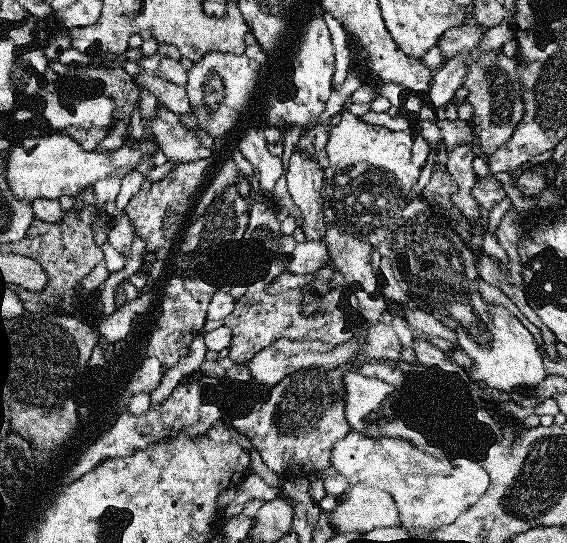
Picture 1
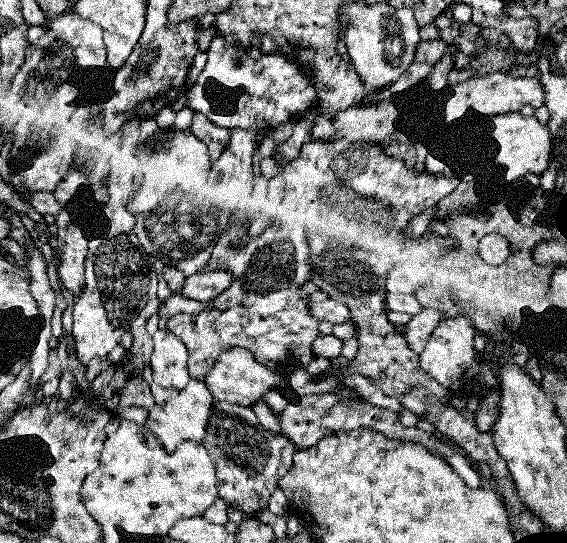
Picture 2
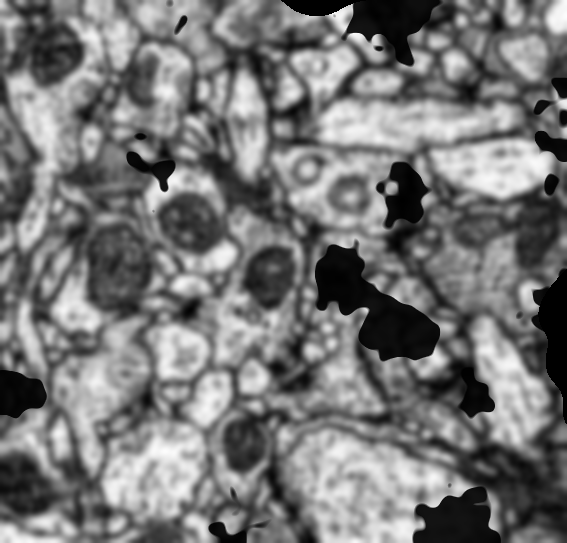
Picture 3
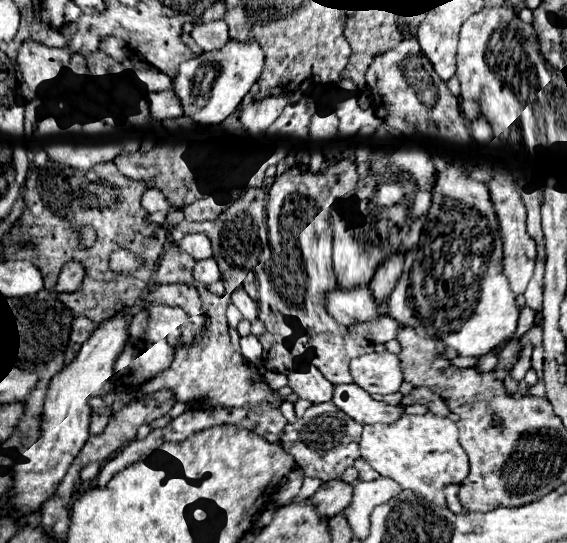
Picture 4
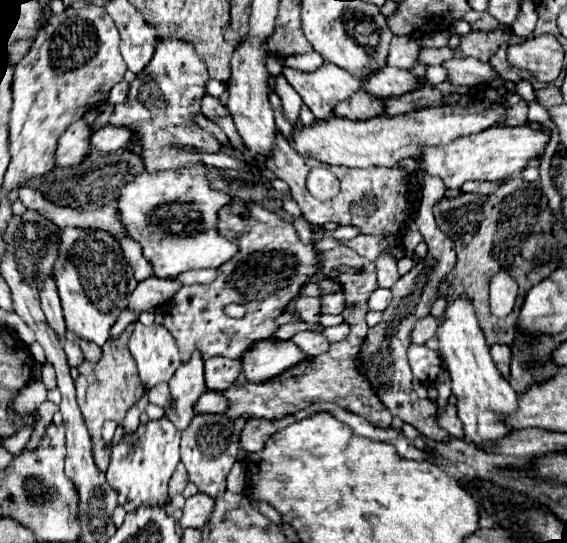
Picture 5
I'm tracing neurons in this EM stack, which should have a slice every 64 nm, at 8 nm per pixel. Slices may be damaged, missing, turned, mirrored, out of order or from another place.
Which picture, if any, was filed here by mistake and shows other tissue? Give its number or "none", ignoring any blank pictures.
none

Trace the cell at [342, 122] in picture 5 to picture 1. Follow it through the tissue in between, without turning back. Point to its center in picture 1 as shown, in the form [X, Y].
[53, 112]

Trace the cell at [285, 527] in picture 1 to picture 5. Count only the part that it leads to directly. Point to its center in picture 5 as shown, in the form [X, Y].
[197, 510]

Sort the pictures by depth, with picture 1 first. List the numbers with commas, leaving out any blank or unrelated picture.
1, 2, 4, 3, 5

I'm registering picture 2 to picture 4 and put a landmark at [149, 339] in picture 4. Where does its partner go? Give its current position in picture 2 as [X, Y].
[466, 360]

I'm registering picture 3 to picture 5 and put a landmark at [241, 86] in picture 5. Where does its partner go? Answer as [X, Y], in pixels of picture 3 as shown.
[236, 83]

